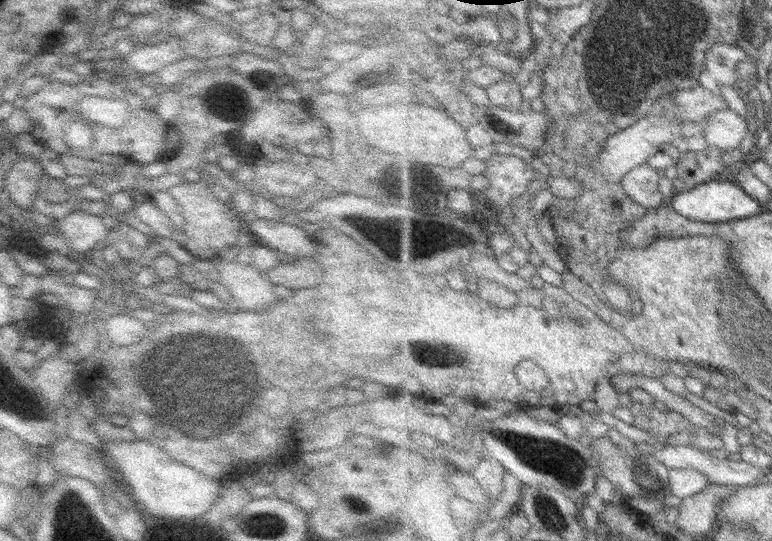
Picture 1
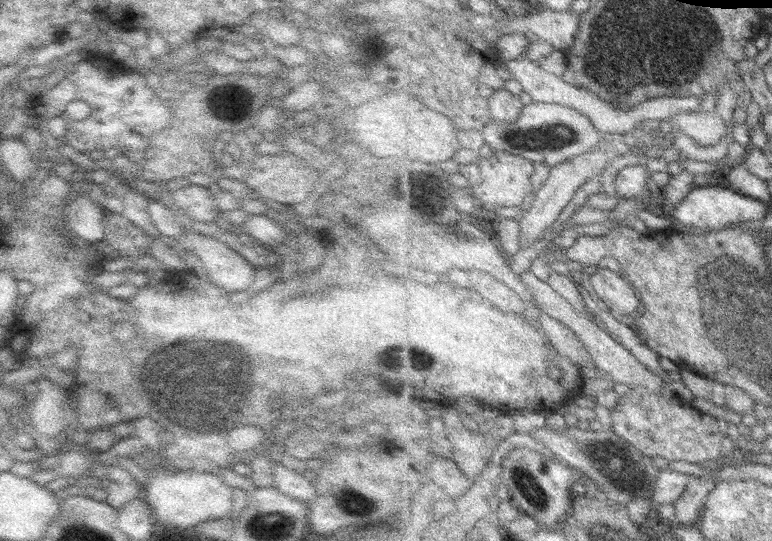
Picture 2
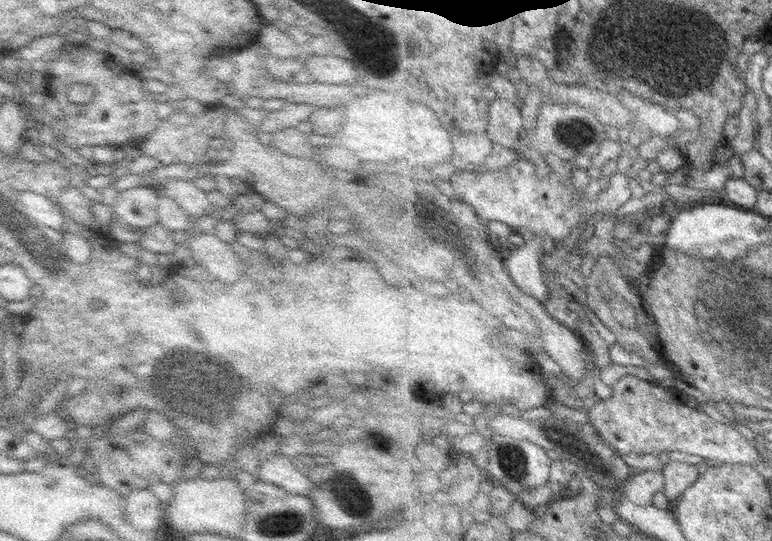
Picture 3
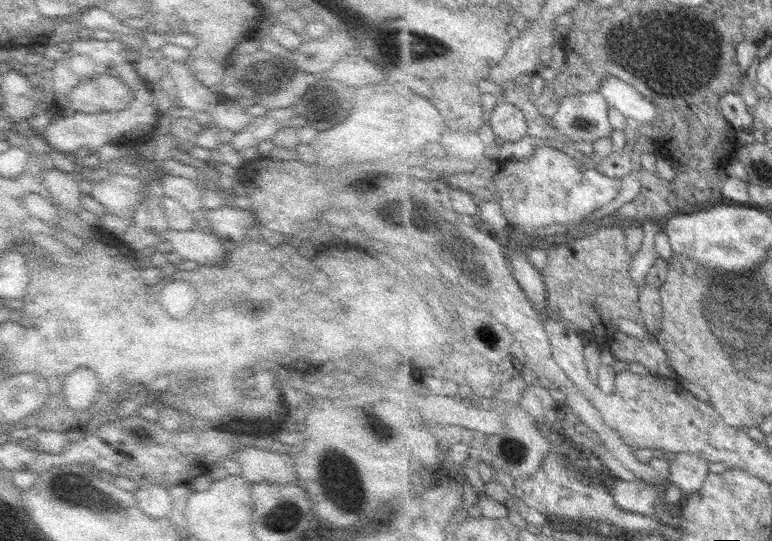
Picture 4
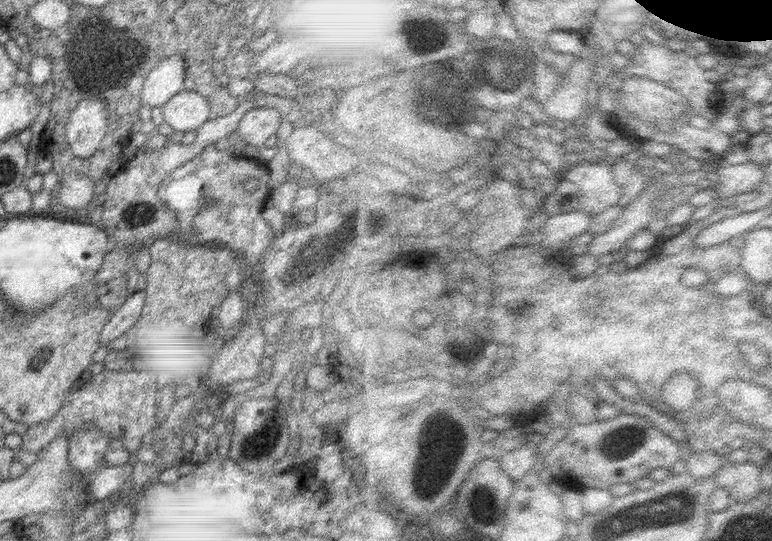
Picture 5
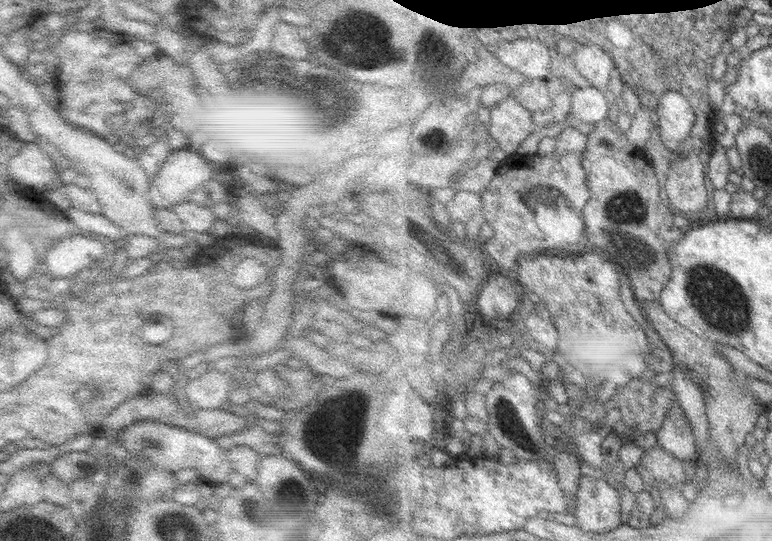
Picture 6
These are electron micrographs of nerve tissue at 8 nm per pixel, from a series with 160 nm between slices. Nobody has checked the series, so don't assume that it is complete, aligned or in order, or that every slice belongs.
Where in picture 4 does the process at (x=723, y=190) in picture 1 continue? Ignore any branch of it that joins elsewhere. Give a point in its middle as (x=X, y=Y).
(x=732, y=239)

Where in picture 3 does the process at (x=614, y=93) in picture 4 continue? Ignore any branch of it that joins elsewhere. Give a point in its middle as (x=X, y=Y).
(x=660, y=121)

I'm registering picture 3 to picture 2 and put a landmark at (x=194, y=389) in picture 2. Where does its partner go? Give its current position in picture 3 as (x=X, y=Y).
(x=195, y=389)

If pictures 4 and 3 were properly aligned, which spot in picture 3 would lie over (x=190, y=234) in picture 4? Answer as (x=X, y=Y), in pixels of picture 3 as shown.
(x=191, y=232)

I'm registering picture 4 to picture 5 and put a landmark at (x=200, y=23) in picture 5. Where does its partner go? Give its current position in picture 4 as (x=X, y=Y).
(x=572, y=20)

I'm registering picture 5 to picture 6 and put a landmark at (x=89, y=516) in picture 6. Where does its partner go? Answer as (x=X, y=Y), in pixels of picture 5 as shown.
(x=677, y=525)

